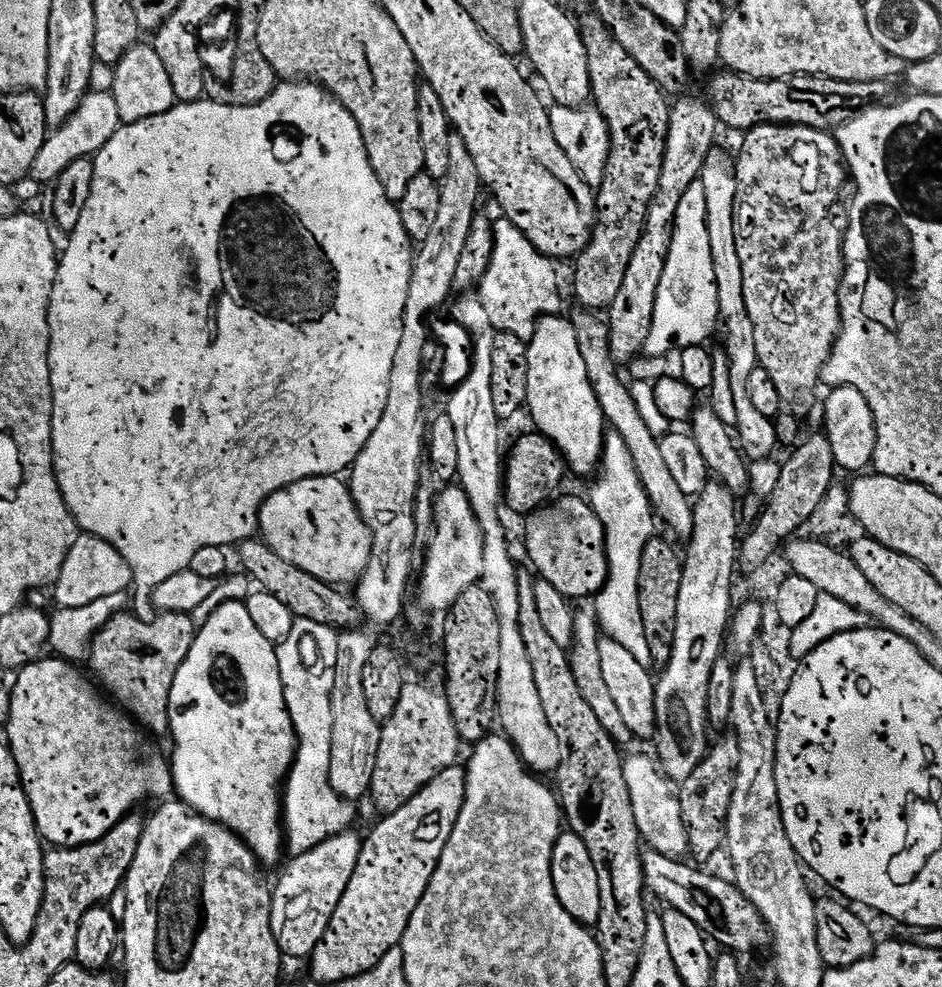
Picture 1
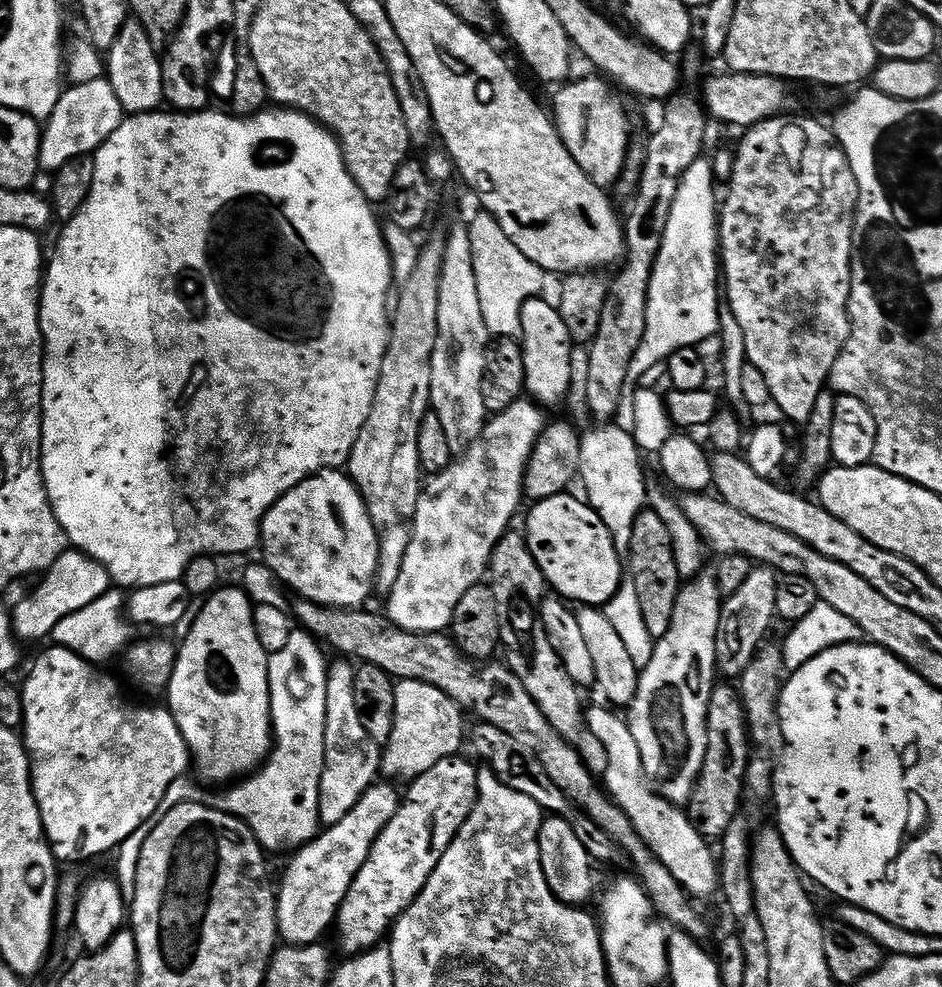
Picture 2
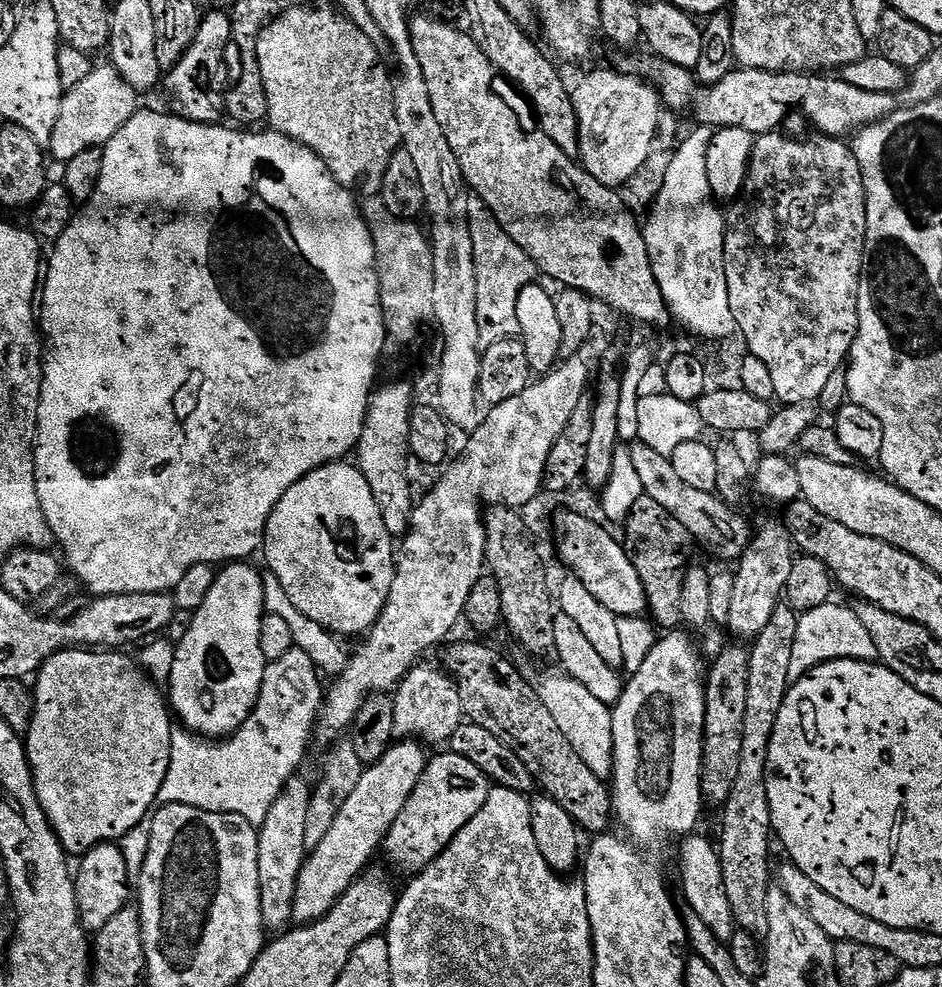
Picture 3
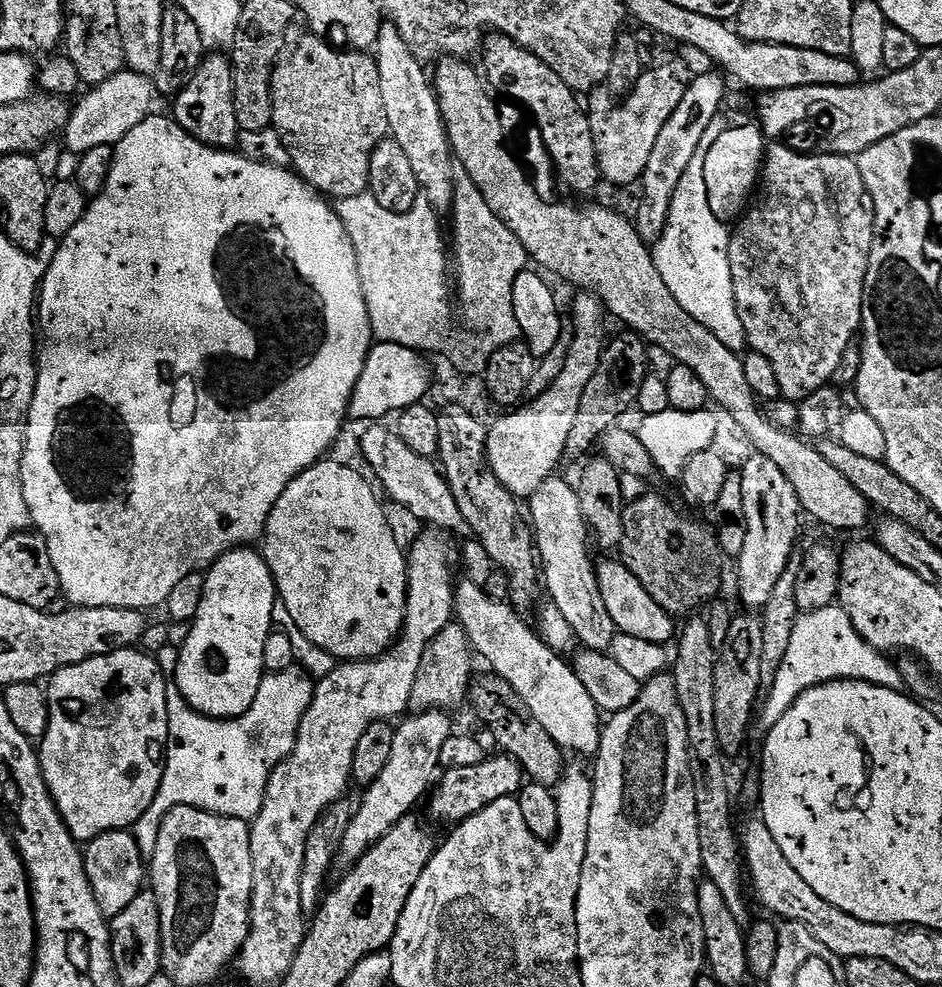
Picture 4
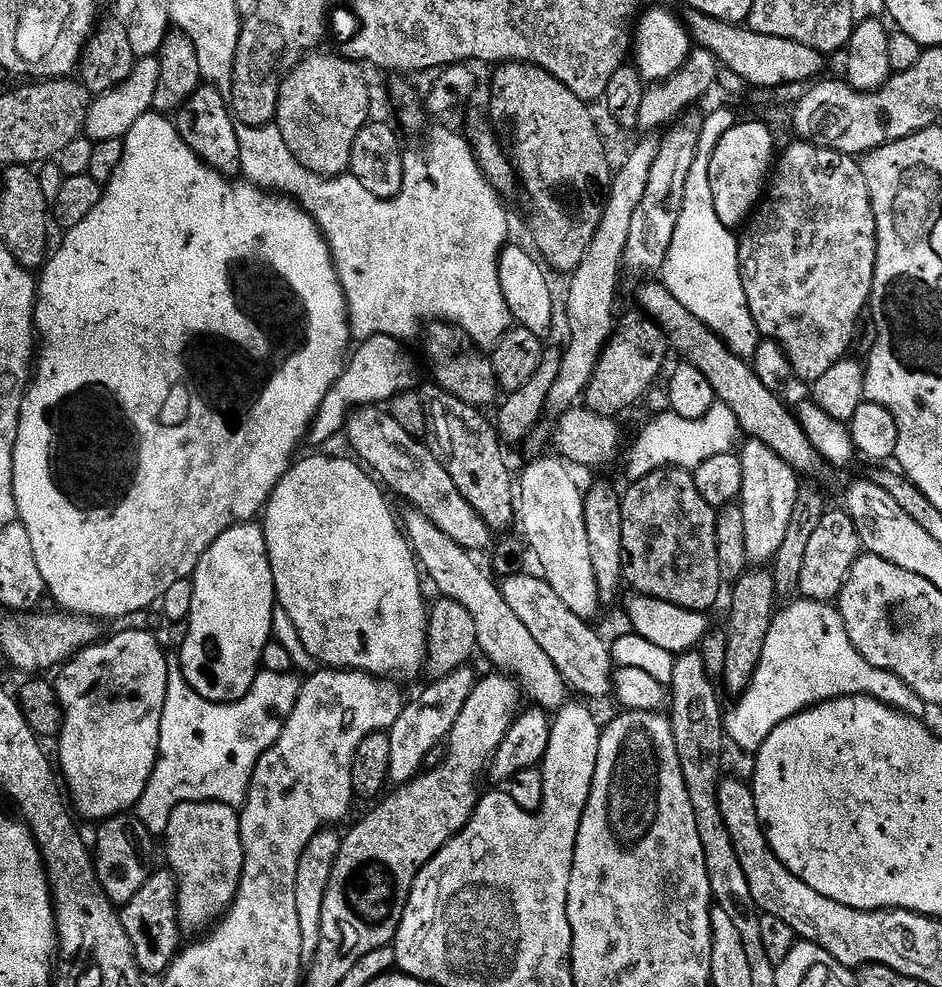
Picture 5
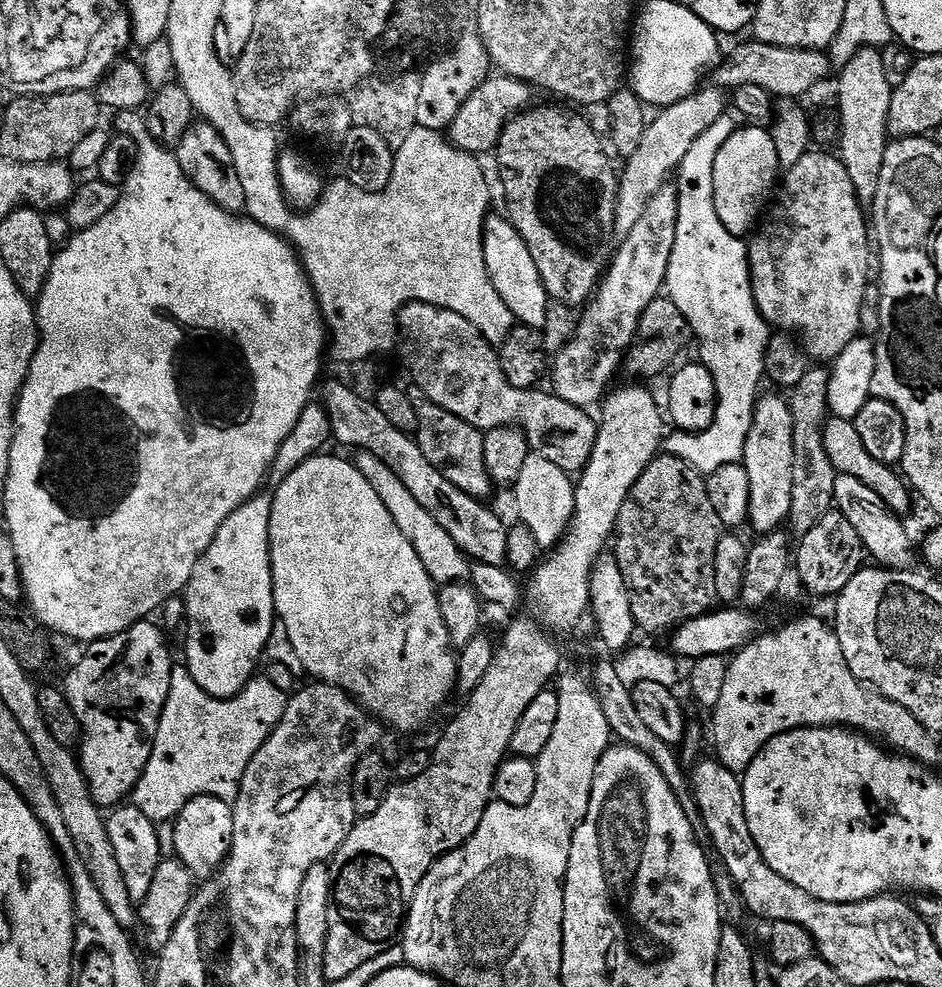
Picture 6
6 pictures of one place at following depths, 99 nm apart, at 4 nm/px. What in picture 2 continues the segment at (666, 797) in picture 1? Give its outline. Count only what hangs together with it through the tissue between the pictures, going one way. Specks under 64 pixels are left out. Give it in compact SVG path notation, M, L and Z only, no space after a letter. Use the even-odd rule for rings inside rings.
M589 707L586 719L594 738L598 738L598 742L602 742L602 746L606 750L602 782L608 795L618 806L622 806L622 810L626 810L626 818L630 818L630 822L634 822L634 830L638 830L642 842L646 842L646 846L650 846L650 850L654 850L654 854L662 862L662 866L666 866L666 870L670 870L670 874L674 874L674 878L678 878L678 882L688 891L689 896L697 901L708 900L712 895L715 897L720 891L720 865L713 845L705 840L704 835L693 826L691 818L681 805L671 804L667 798L654 791L653 785L644 774L644 767L638 754L638 744L634 742L634 736L630 734L627 719L623 715L615 716L612 713L615 711L611 707L603 707Z

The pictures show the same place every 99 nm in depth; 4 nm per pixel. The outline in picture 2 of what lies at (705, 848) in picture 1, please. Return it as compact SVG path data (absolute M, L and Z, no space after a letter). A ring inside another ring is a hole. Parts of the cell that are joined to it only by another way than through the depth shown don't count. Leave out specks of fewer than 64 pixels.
M728 682L717 683L712 690L708 707L708 737L706 738L706 758L702 770L696 779L692 797L688 799L686 811L704 839L709 842L719 841L726 834L726 826L741 811L744 800L744 779L748 769L750 751L750 733L748 719L744 713L744 703L739 691Z

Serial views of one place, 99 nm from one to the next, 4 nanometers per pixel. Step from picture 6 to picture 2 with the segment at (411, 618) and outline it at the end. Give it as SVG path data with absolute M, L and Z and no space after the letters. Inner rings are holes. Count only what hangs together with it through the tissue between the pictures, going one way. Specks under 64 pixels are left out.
M329 470L319 472L318 475L311 476L298 486L294 486L294 490L290 490L282 498L278 498L278 502L274 502L272 509L266 513L264 519L260 522L260 539L262 541L262 549L264 548L265 552L265 556L262 556L263 563L268 565L268 568L276 575L276 579L280 581L281 585L284 585L287 589L288 587L294 588L301 599L314 601L316 604L326 605L328 608L360 608L367 605L364 603L371 596L374 596L376 571L378 570L378 560L380 558L380 539L362 494L356 489L356 483L352 481L352 477L343 471Z

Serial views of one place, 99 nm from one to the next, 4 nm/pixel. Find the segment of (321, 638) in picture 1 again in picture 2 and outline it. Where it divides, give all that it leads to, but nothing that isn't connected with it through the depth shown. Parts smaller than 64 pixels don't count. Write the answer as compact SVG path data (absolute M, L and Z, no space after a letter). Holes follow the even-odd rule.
M293 630L290 642L269 655L274 743L259 770L225 787L225 792L210 800L211 807L219 812L237 816L266 850L282 844L299 850L311 843L322 828L318 802L326 754L326 682L330 667L323 651L311 632Z

